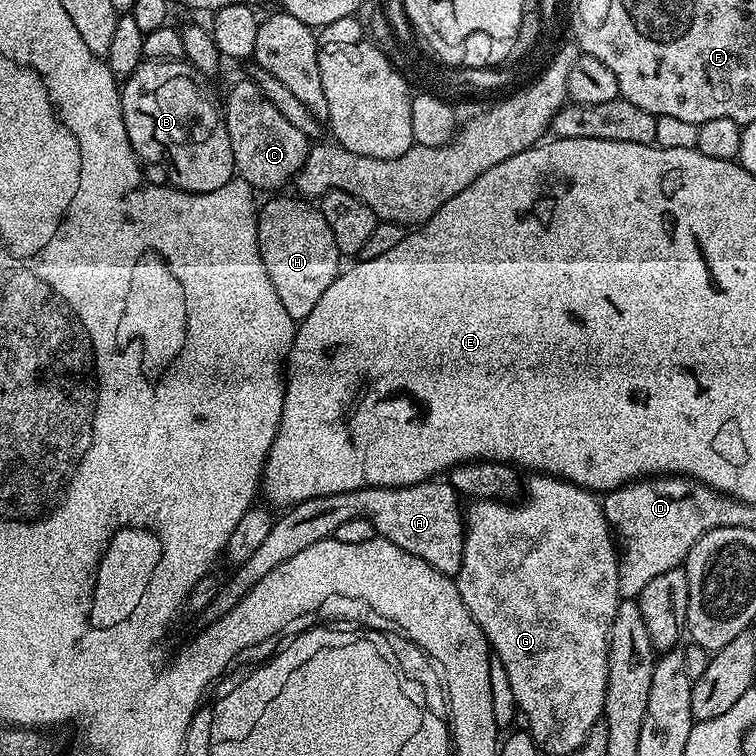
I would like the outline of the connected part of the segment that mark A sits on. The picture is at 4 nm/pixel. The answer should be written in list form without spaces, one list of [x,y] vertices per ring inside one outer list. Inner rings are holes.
[[[443,479],[424,480],[421,484],[411,484],[405,488],[359,488],[342,494],[326,494],[318,498],[310,498],[301,504],[291,505],[281,516],[273,519],[270,534],[258,545],[258,550],[246,558],[246,562],[235,565],[232,577],[221,587],[204,612],[198,616],[201,625],[207,626],[215,620],[228,617],[230,610],[238,606],[238,602],[270,570],[282,566],[282,562],[290,562],[294,554],[307,548],[314,548],[318,542],[335,537],[338,526],[351,520],[365,520],[374,526],[377,537],[388,540],[394,546],[406,550],[406,554],[414,554],[422,558],[434,570],[455,577],[460,569],[460,559],[464,549],[464,525],[462,519],[461,497]]]

